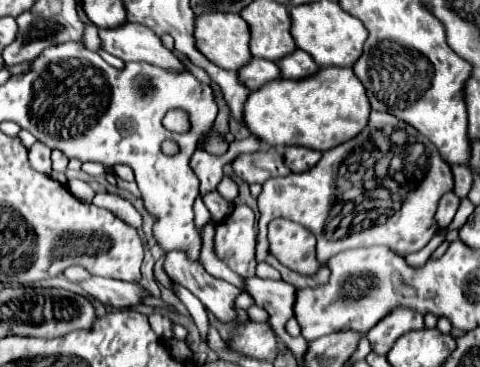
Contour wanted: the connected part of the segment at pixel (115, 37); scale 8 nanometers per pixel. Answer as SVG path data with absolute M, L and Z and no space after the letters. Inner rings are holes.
M124 24L112 30L100 30L102 46L122 58L124 62L148 62L162 70L188 72L188 66L180 56L166 48L148 26L142 24Z

